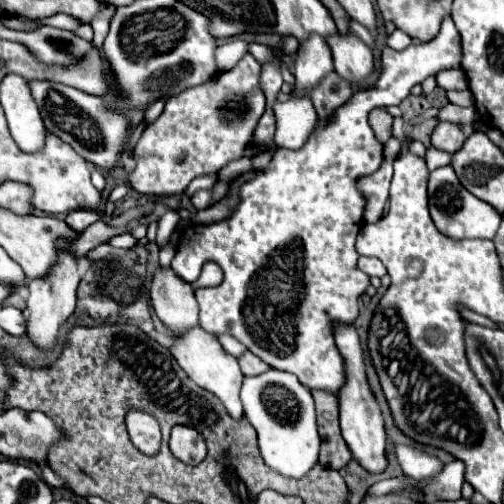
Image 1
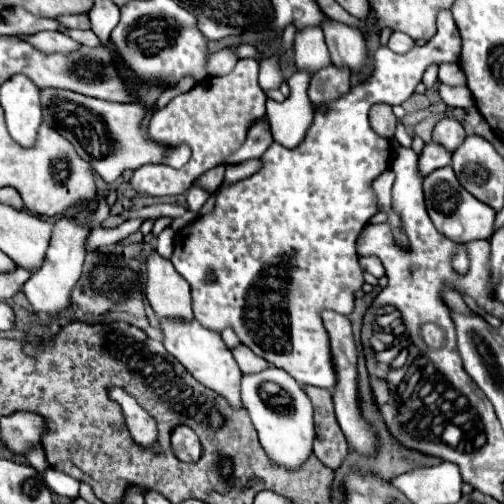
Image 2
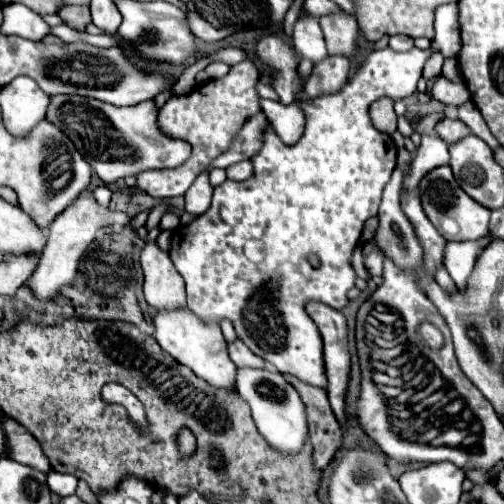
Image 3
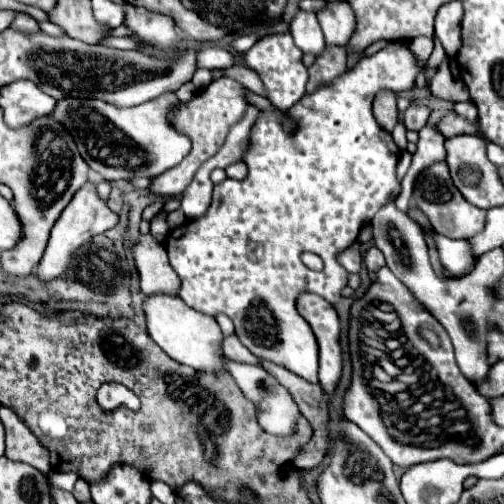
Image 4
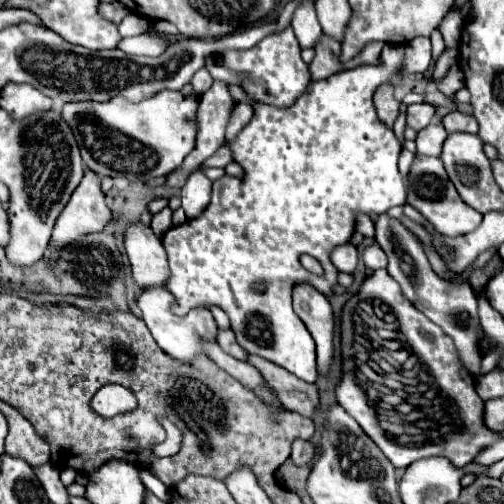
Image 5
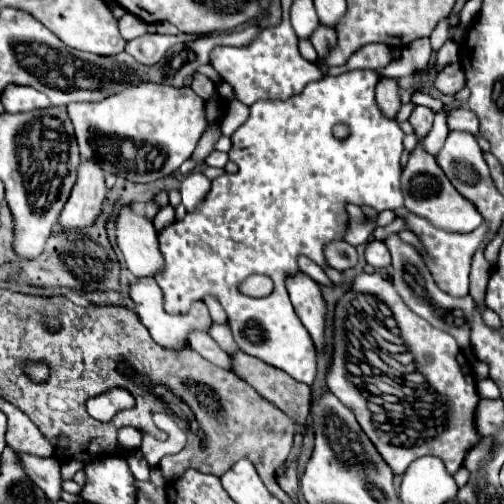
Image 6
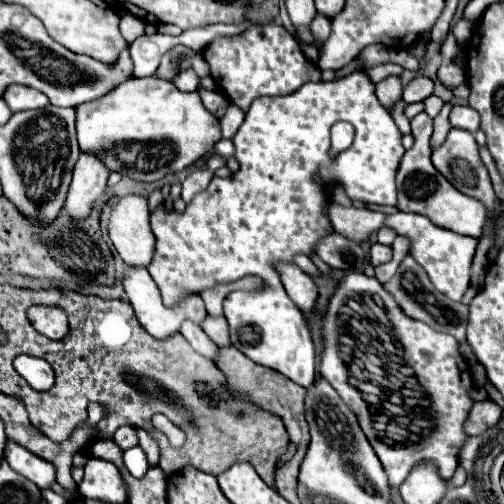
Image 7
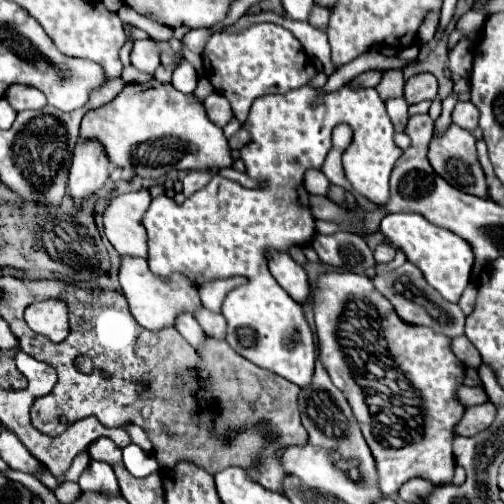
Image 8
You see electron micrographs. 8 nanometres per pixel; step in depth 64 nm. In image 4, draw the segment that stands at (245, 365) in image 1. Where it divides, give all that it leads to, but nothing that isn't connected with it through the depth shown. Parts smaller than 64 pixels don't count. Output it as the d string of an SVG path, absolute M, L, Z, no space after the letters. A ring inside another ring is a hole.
M236 336L224 338L222 348L224 348L226 358L230 358L230 360L244 362L244 364L258 364L260 366L260 358L252 356L252 352L248 352L248 348L244 348L244 344L240 344L240 340Z

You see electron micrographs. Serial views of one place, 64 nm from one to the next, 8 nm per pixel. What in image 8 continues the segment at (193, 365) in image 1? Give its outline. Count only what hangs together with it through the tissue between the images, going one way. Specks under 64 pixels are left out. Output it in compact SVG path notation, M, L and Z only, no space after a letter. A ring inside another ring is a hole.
M122 258L120 286L126 294L132 316L140 326L144 326L150 332L160 332L168 326L174 326L176 316L180 312L192 312L196 316L196 308L202 308L196 286L192 286L184 276L178 276L178 274L170 276L168 280L154 276L144 258Z

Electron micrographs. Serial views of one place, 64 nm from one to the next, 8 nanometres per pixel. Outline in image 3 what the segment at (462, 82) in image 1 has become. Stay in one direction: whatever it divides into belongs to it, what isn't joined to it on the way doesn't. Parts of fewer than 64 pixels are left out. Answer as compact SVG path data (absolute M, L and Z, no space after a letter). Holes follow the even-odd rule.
M454 58L444 60L442 76L444 76L444 78L448 78L450 82L462 82L462 76L460 76L460 70L458 70L458 64L456 64L456 60L454 60Z

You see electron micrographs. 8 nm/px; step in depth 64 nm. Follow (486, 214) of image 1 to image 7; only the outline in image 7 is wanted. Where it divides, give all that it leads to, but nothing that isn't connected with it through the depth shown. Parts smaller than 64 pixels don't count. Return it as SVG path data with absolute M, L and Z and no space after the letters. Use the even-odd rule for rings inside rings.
M426 112L416 114L412 120L412 136L414 136L414 146L410 150L406 150L402 162L400 162L400 170L396 176L396 186L398 186L398 208L402 212L416 212L422 214L426 218L430 218L436 226L452 230L456 234L464 234L464 236L482 236L482 228L486 222L486 208L482 206L482 202L464 196L462 192L458 192L432 164L430 156L430 136L432 136L432 118Z

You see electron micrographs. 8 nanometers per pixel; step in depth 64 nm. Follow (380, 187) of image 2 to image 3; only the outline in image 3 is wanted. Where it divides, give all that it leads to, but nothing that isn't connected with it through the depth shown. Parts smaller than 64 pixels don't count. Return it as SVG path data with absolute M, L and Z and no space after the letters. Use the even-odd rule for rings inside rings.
M396 167L396 170L392 172L392 178L388 180L382 192L382 204L378 212L380 226L378 226L376 244L388 256L392 256L400 268L418 270L422 268L420 264L422 248L416 240L410 220L400 210L400 204L398 204L400 184L402 184L402 172Z

